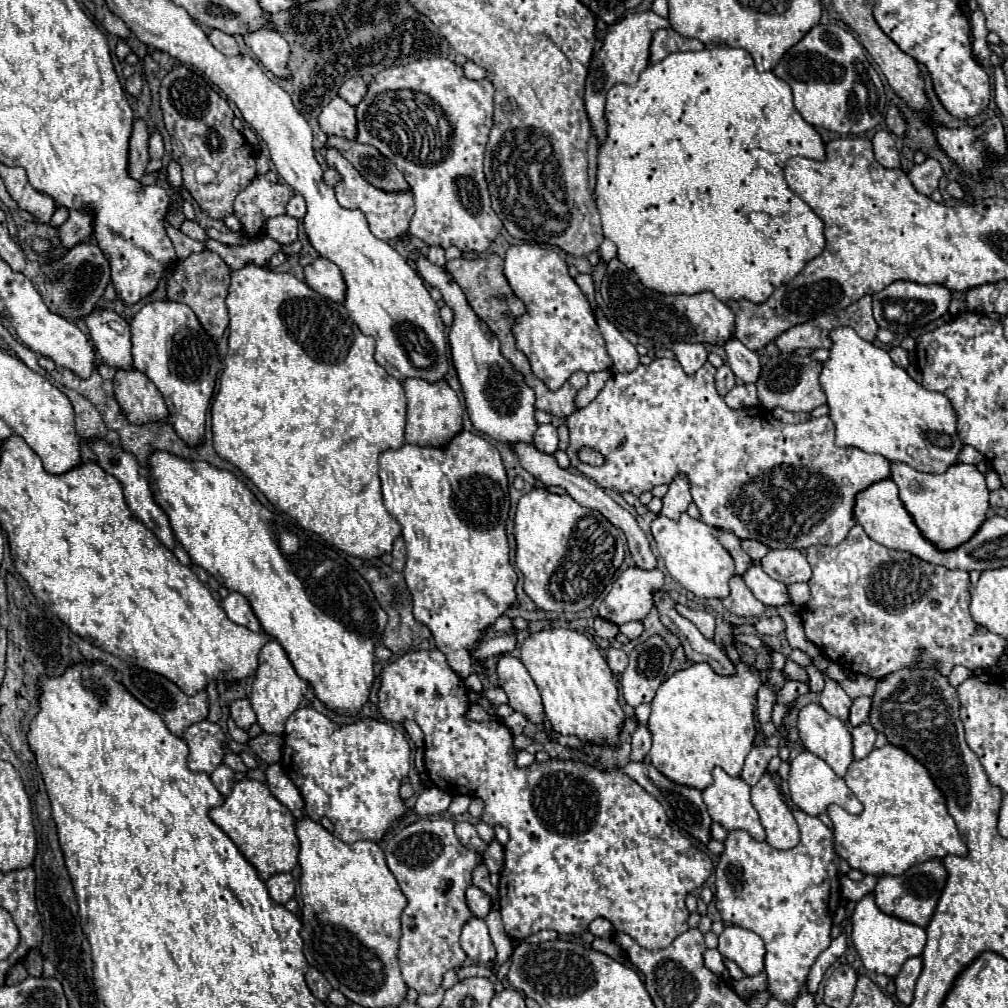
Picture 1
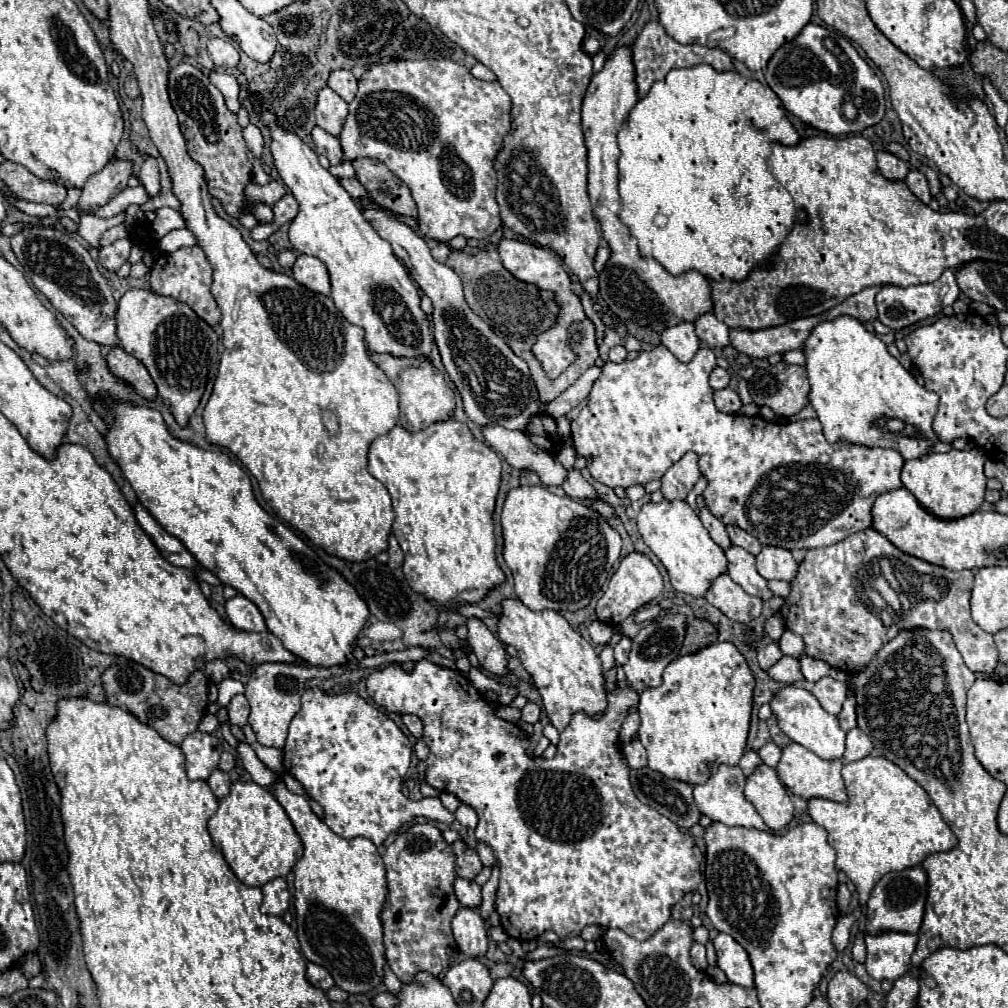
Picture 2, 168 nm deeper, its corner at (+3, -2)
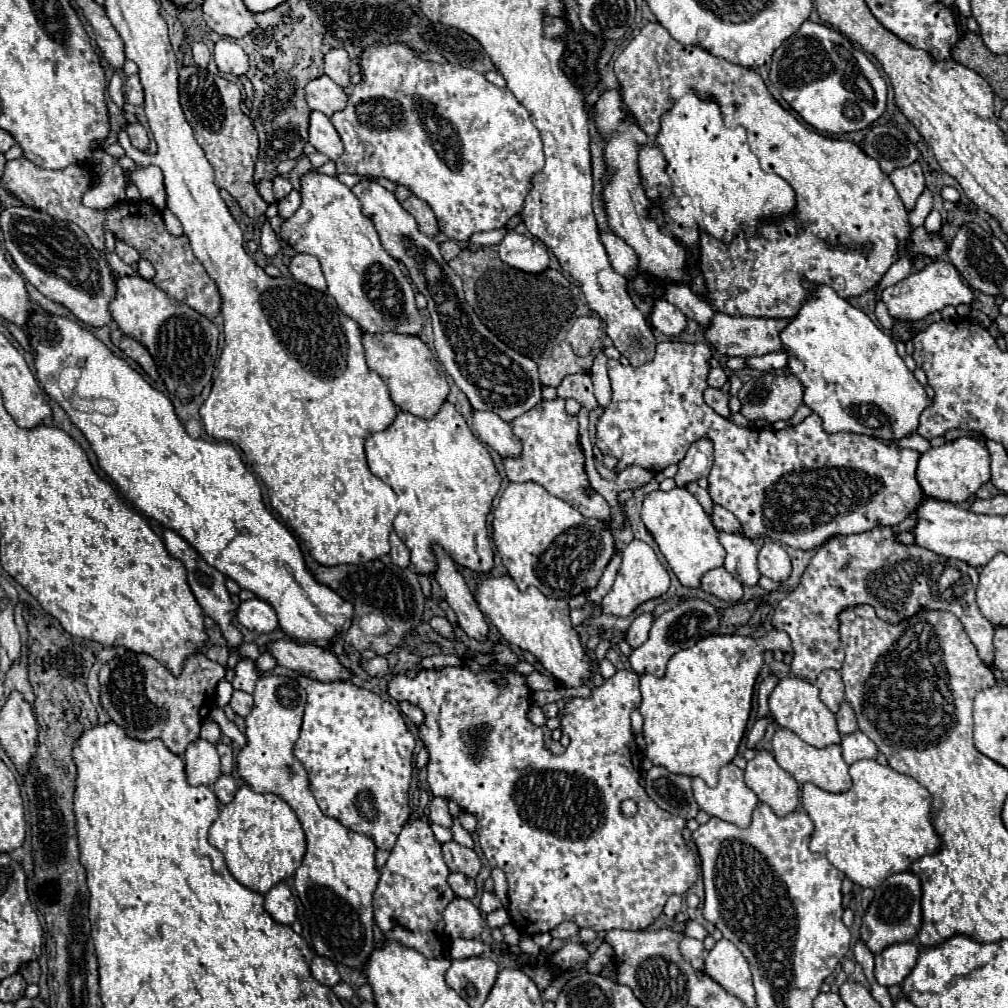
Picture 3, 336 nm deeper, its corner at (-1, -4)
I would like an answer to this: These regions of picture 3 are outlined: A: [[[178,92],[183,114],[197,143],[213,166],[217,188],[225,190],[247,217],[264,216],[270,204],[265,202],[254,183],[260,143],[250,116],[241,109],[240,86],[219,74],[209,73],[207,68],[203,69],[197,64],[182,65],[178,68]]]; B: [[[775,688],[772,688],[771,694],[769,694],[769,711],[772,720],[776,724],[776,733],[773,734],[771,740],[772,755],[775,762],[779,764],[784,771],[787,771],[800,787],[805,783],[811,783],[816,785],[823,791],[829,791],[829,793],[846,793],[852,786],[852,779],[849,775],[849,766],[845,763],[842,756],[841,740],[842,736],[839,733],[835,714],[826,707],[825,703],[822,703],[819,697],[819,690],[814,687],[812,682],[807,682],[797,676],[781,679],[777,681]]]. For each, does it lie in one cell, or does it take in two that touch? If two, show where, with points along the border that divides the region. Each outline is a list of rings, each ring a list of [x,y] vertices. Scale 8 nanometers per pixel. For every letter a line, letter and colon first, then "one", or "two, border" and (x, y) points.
A: one
B: two, border (777, 727), (792, 730), (801, 739), (818, 748), (830, 744), (839, 745)

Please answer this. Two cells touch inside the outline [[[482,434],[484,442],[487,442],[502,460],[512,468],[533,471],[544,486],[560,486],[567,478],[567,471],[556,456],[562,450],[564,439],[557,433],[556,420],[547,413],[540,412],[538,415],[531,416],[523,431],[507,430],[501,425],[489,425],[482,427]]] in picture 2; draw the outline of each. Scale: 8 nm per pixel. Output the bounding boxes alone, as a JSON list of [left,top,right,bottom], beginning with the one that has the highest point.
[[523,412,564,455],[482,425,567,486]]

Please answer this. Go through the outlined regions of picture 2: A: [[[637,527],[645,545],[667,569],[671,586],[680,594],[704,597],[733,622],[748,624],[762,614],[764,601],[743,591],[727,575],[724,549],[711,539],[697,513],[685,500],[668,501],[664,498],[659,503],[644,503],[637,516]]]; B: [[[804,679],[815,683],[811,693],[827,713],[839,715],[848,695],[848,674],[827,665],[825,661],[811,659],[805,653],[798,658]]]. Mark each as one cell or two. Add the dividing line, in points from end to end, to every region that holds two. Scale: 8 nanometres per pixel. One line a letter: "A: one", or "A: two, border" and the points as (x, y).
A: two, border (725, 573), (721, 572), (709, 584), (704, 596)
B: two, border (845, 682), (826, 675), (815, 683)

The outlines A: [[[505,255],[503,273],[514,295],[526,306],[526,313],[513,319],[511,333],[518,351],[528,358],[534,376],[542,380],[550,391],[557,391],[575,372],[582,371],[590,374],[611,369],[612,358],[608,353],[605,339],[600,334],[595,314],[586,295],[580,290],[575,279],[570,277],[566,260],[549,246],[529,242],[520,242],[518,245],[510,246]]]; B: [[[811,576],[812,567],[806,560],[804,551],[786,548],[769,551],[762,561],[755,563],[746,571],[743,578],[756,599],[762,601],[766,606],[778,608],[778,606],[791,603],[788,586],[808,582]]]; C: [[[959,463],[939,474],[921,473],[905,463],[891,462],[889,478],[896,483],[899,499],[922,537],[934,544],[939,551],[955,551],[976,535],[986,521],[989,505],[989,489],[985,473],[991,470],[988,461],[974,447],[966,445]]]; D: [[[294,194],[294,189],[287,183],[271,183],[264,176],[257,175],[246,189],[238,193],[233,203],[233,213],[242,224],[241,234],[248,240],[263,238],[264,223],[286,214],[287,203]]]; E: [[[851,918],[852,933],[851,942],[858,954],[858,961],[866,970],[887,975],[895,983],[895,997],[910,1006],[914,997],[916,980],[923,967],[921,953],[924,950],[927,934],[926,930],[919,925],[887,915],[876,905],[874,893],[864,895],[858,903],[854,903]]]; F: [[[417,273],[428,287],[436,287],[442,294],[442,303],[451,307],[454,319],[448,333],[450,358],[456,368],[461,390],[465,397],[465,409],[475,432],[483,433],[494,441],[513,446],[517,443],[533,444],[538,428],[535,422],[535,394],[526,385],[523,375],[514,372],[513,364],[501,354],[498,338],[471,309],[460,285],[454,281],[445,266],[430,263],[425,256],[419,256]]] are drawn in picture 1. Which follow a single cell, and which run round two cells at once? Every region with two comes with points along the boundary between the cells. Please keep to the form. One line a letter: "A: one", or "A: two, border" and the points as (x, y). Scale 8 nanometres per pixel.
A: one
B: two, border (759, 563), (770, 576), (787, 586)
C: two, border (959, 462), (973, 464), (984, 474)
D: one
E: two, border (920, 956), (910, 956), (901, 965), (892, 979)
F: one

